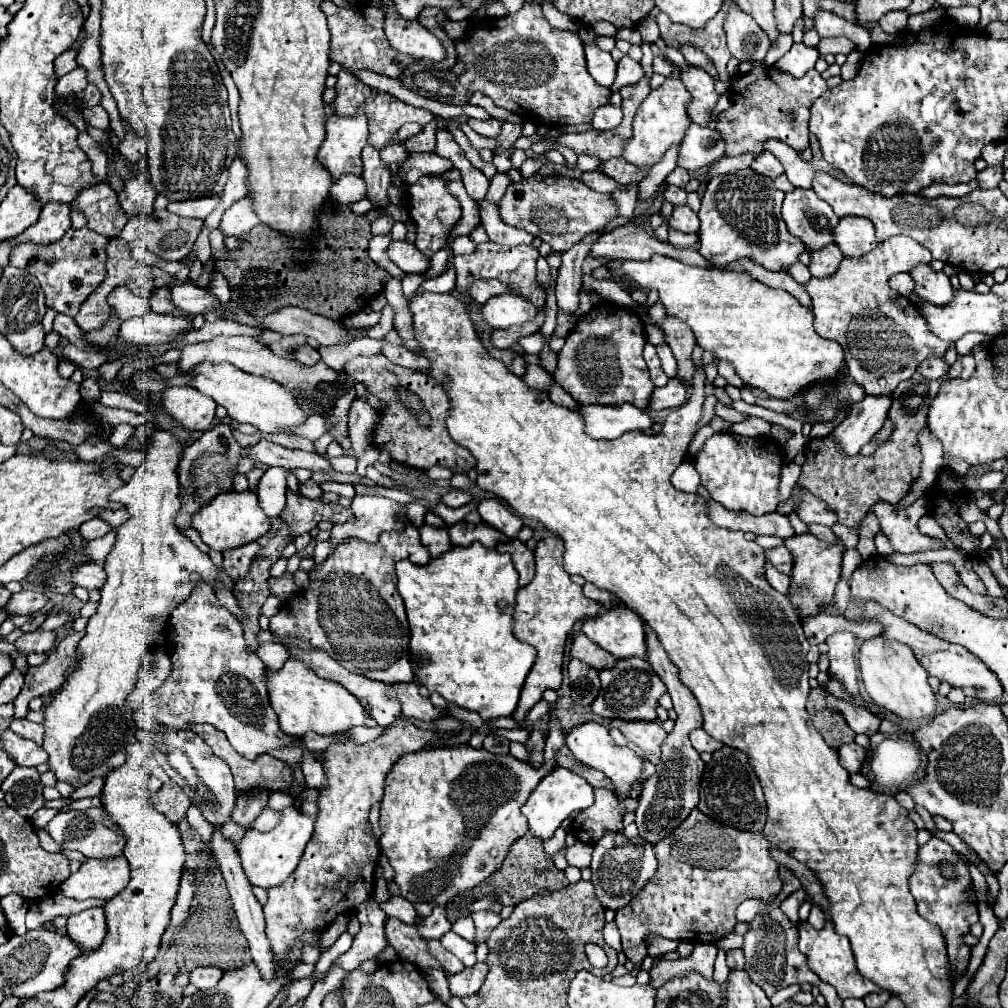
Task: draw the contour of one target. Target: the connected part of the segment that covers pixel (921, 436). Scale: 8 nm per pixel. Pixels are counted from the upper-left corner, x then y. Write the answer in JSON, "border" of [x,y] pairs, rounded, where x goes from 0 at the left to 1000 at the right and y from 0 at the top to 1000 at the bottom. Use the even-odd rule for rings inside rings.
{"border":[[[917,424],[911,430],[911,439],[913,439],[913,447],[915,447],[915,461],[913,461],[913,473],[911,479],[903,485],[901,493],[897,497],[893,497],[891,501],[887,501],[889,505],[897,505],[903,503],[909,495],[917,493],[921,489],[921,485],[925,483],[925,479],[929,477],[931,465],[935,463],[935,439],[923,430],[921,424]]]}

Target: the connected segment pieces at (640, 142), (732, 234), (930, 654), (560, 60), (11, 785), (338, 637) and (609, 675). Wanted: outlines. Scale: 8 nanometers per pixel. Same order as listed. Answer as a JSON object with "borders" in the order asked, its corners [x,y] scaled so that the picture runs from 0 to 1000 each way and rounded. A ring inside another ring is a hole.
{"borders":[[[[661,78],[651,90],[647,90],[639,102],[633,106],[629,116],[629,134],[621,142],[619,158],[627,164],[649,164],[657,158],[665,144],[675,144],[681,128],[685,126],[685,118],[681,114],[681,104],[685,100],[685,92],[675,78]]],[[[738,168],[720,176],[706,176],[692,211],[696,221],[694,253],[710,265],[720,265],[734,255],[744,255],[764,269],[780,269],[780,263],[792,259],[798,243],[784,233],[780,221],[776,219],[776,197],[778,191],[772,189],[762,176],[756,176],[748,168]]],[[[861,596],[857,600],[857,610],[859,610],[857,612],[859,616],[867,614],[867,616],[873,616],[877,620],[877,628],[875,630],[879,634],[887,634],[887,636],[899,638],[907,646],[907,650],[913,656],[913,660],[921,666],[921,670],[931,672],[933,676],[938,676],[944,682],[962,686],[962,688],[956,688],[960,693],[968,691],[968,695],[974,695],[974,697],[988,697],[994,691],[996,684],[994,684],[994,678],[990,676],[990,672],[970,652],[966,652],[954,640],[946,640],[946,638],[940,638],[937,634],[931,634],[931,632],[927,632],[927,630],[923,630],[923,628],[919,628],[919,626],[903,620],[895,612],[887,612],[881,604],[875,604],[871,598],[865,598],[865,596]]],[[[520,3],[520,7],[514,13],[506,13],[500,17],[486,17],[486,19],[478,17],[476,21],[468,21],[462,27],[460,37],[452,39],[450,45],[452,45],[452,61],[460,64],[460,70],[456,74],[450,74],[444,68],[437,70],[437,76],[450,84],[450,94],[438,96],[437,100],[446,100],[448,104],[462,104],[466,94],[476,90],[484,94],[494,106],[514,114],[518,120],[542,126],[585,122],[589,116],[589,108],[605,102],[607,90],[593,84],[581,68],[579,43],[573,37],[573,33],[548,27],[538,15],[536,5],[532,3]]],[[[16,761],[2,779],[6,797],[28,813],[46,797],[42,783],[44,779],[40,775],[40,767],[34,761]]],[[[403,517],[403,525],[399,529],[379,529],[379,533],[373,539],[363,537],[337,537],[335,543],[325,551],[325,555],[315,561],[315,564],[310,564],[308,570],[308,582],[302,588],[292,590],[286,594],[278,606],[268,614],[268,626],[282,634],[282,632],[298,632],[308,636],[312,642],[323,646],[327,652],[331,652],[337,660],[341,660],[345,666],[367,672],[371,676],[379,678],[407,678],[411,676],[411,668],[405,654],[405,636],[407,636],[407,624],[405,614],[401,608],[399,592],[393,586],[393,566],[391,559],[405,555],[413,561],[421,561],[427,557],[427,549],[417,539],[415,525]]],[[[635,652],[613,654],[609,664],[595,666],[597,684],[587,697],[587,705],[595,711],[617,713],[617,715],[651,715],[653,693],[661,688],[661,680],[657,674],[645,664],[645,658]]]]}

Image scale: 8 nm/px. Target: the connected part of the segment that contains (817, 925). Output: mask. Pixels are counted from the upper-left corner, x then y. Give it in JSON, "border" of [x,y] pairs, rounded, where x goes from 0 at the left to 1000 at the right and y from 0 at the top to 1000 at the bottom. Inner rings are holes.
{"border":[[[806,898],[806,904],[804,904],[804,910],[802,910],[802,916],[804,916],[808,922],[815,922],[815,918],[819,916],[819,906],[817,906],[812,898]]]}

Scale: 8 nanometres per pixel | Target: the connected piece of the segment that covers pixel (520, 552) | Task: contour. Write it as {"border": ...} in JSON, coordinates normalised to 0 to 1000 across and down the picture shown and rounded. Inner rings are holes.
{"border":[[[546,531],[538,537],[534,537],[530,549],[514,535],[508,535],[502,541],[494,541],[492,547],[506,549],[508,559],[512,566],[516,568],[516,580],[522,580],[512,590],[512,602],[510,602],[510,630],[528,640],[532,644],[532,656],[520,676],[518,691],[514,695],[514,703],[508,707],[512,717],[518,717],[524,709],[524,705],[538,693],[538,688],[542,684],[554,684],[558,680],[558,650],[560,650],[560,638],[563,628],[573,616],[585,614],[595,610],[599,604],[579,592],[577,582],[565,576],[565,570],[558,563],[558,551],[560,551],[560,539],[556,533]],[[530,551],[532,551],[532,563],[530,563]],[[532,564],[532,570],[530,570]],[[526,578],[526,580],[524,580]]]}

